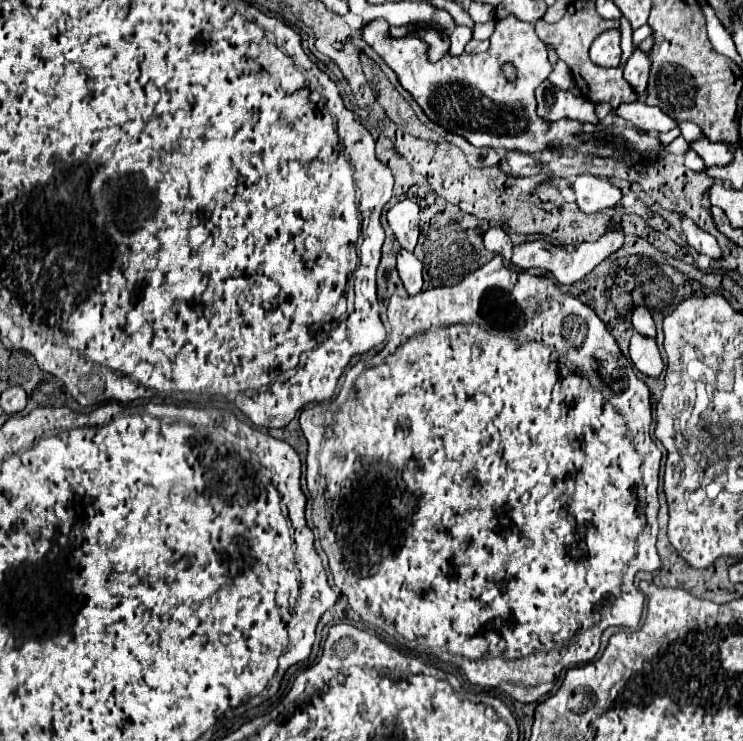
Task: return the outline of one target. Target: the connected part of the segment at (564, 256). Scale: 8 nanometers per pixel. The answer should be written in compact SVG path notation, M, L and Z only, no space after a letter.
M616 225L612 231L608 231L604 237L600 237L594 243L580 243L578 249L566 251L560 247L554 247L542 239L532 241L532 243L524 243L514 247L514 255L512 255L512 265L520 267L520 269L530 269L530 267L540 267L550 271L562 285L572 285L576 281L580 281L582 277L586 277L594 267L598 267L608 255L612 255L614 251L618 251L624 245L624 233L620 229L620 225Z

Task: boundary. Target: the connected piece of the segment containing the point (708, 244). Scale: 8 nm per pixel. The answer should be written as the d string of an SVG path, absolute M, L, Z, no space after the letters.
M686 217L682 219L682 231L684 231L684 235L688 235L688 245L696 253L704 253L710 259L722 259L722 249L714 235L702 231L694 221L690 221Z

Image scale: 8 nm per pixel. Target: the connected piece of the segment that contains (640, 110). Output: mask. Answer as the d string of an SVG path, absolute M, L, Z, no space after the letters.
M622 103L614 115L622 117L624 121L628 121L632 127L636 127L638 131L644 133L666 133L670 129L676 127L676 121L670 119L666 113L658 111L656 107L650 107L646 103Z

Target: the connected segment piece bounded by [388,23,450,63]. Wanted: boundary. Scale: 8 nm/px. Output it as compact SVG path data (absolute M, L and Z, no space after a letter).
M410 23L410 25L390 27L388 29L388 35L390 37L396 37L396 39L400 39L400 37L404 37L408 33L416 33L426 43L428 55L430 55L430 61L432 63L438 61L438 59L442 59L448 53L448 49L450 49L450 39L446 35L440 35L436 29L432 29L428 25L420 25L420 23L414 25L414 23Z

